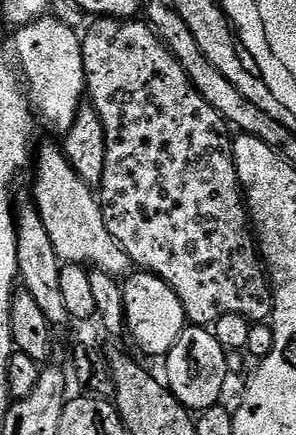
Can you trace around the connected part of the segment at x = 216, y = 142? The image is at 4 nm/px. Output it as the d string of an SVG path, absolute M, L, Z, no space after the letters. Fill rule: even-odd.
M101 17L91 23L93 25L89 27L88 34L83 34L82 37L84 79L87 100L100 116L100 122L106 131L106 171L102 171L98 196L106 219L106 227L110 227L110 235L118 239L118 243L126 251L133 266L162 278L169 285L182 303L185 318L193 326L211 327L222 315L242 315L253 323L267 322L272 315L272 286L258 252L258 242L246 208L246 197L236 174L236 164L232 154L234 137L228 122L222 119L222 115L218 115L218 111L214 111L214 107L210 107L210 103L206 103L206 99L202 99L202 95L198 95L186 71L182 71L178 59L174 59L171 51L162 44L160 36L151 25L140 19L121 20L118 17Z

